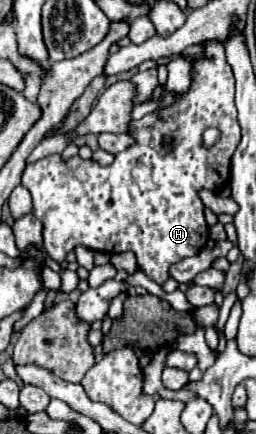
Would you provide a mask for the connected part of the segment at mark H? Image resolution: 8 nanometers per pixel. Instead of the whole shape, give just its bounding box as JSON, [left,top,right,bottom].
[22,42,240,286]

